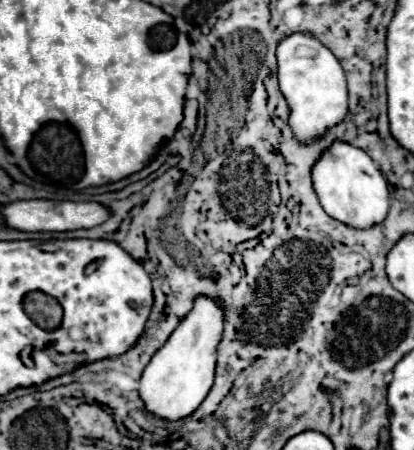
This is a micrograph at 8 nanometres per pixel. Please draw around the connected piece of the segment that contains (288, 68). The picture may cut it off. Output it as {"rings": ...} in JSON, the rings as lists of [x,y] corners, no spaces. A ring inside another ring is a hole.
{"rings":[[[293,33],[281,41],[277,47],[277,63],[279,63],[279,89],[289,105],[289,125],[293,137],[301,145],[311,145],[327,135],[327,131],[339,125],[347,115],[347,83],[345,73],[313,35],[307,33]]]}

